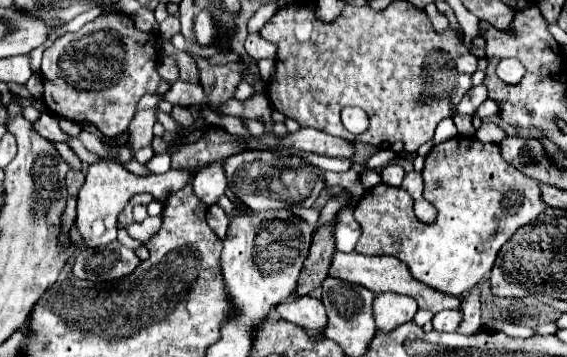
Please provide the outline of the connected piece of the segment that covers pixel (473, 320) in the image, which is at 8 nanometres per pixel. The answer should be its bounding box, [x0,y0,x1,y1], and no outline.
[459,287,481,335]

